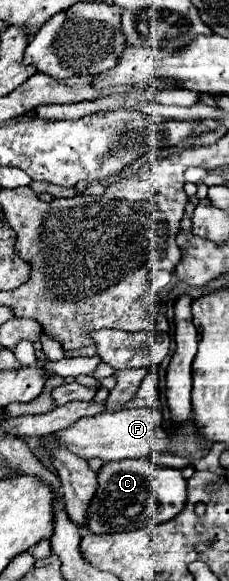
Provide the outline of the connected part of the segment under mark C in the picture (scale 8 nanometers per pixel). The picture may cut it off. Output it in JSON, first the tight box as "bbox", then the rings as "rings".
{"bbox":[85,459,185,535],"rings":[[[149,459],[109,461],[99,471],[99,487],[89,503],[85,529],[101,535],[159,525],[185,507],[185,497],[185,479],[175,467],[157,467]]]}

